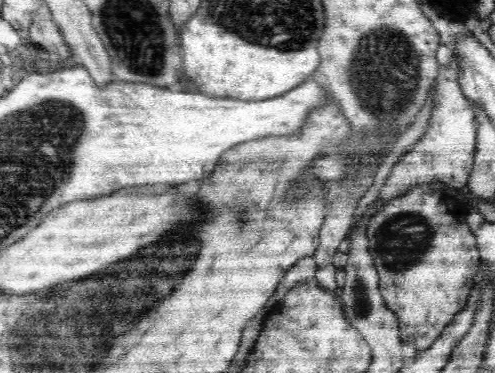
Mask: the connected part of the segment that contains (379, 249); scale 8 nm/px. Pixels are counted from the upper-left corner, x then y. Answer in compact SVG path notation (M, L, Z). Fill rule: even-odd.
M428 184L419 185L406 195L387 201L369 218L371 221L367 229L367 243L379 271L379 287L385 306L397 314L403 343L411 343L411 347L419 352L426 350L455 315L467 307L479 267L475 234L463 215L453 214L453 201L445 197L445 193L431 190Z

